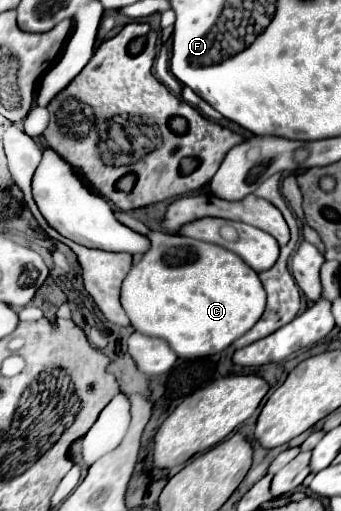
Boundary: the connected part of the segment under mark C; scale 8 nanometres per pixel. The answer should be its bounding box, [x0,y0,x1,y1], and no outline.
[121,231,265,357]

